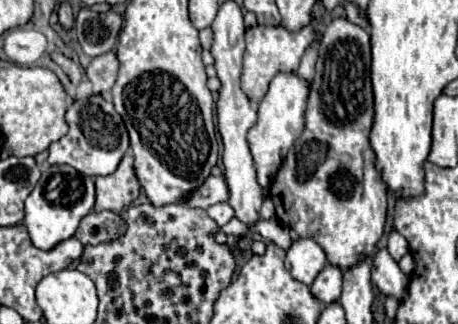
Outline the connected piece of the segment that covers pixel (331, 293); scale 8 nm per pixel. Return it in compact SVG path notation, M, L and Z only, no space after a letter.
M327 264L315 278L315 282L311 284L311 292L315 294L317 300L329 304L339 300L341 296L341 270L333 264Z

